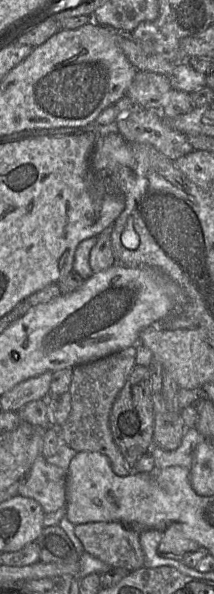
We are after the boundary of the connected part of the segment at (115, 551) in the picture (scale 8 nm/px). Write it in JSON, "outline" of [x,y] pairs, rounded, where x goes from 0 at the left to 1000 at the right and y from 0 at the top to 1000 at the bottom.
{"outline":[[[411,879],[346,886],[393,928],[514,955],[621,961],[673,955],[654,896],[565,879]]]}

